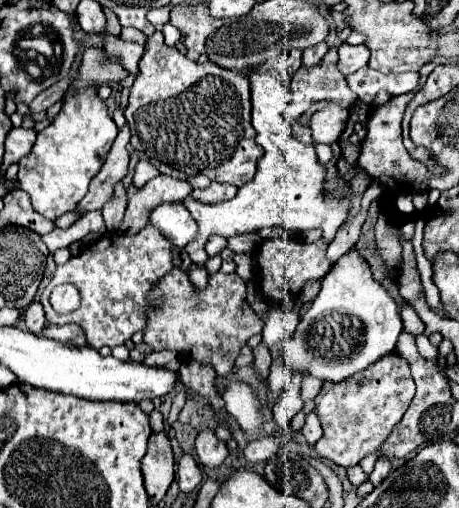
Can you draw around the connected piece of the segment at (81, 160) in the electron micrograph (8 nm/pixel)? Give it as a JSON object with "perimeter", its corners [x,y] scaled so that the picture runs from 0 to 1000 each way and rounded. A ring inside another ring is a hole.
{"perimeter":[[[227,94],[183,98],[174,130],[166,134],[166,154],[135,193],[135,217],[92,260],[83,260],[70,299],[39,323],[39,366],[65,382],[74,413],[96,429],[122,433],[126,425],[157,417],[192,378],[196,354],[222,331],[257,264],[235,205],[214,189],[214,173],[266,161],[279,150],[283,142],[266,130],[257,110],[240,110]]]}

